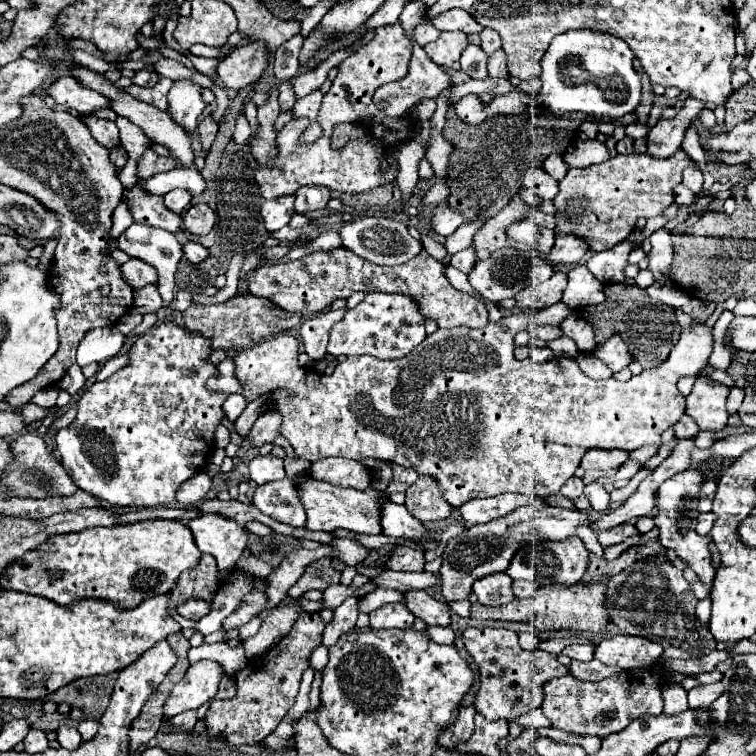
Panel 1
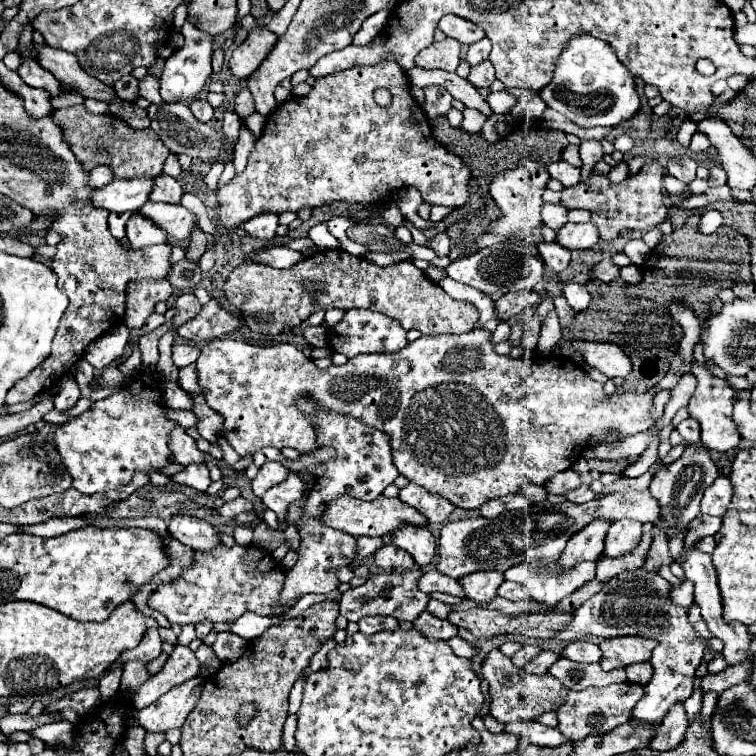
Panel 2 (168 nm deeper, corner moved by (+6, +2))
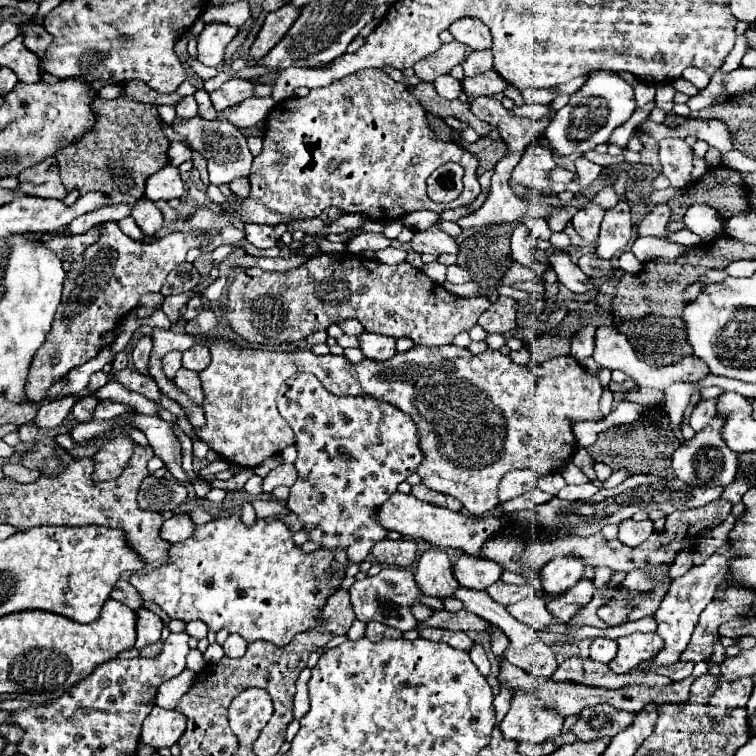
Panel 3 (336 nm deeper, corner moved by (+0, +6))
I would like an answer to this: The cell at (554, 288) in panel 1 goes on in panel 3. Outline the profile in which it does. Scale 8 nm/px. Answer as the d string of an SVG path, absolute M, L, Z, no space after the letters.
M500 295L496 301L492 301L490 309L482 313L478 325L482 325L488 333L508 333L516 327L516 313L518 301Z

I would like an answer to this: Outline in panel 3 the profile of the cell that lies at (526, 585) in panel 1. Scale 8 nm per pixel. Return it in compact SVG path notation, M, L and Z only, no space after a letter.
M496 581L494 585L490 585L488 595L494 597L494 601L502 603L502 605L510 605L510 603L518 603L524 597L528 597L532 593L530 585L508 585L504 581Z

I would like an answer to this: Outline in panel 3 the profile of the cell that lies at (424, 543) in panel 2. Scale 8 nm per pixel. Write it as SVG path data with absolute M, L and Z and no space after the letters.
M428 549L418 559L416 581L430 597L450 597L458 587L450 557L442 549Z

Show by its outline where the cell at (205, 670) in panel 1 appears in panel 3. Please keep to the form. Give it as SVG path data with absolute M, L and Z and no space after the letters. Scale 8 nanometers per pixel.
M154 705L142 723L140 741L156 749L172 747L186 729L186 715L180 709L164 709Z

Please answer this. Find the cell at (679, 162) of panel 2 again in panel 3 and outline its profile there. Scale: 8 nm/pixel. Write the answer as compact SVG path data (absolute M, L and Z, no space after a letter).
M662 139L660 143L662 173L670 179L672 187L686 187L692 183L694 151L684 139Z

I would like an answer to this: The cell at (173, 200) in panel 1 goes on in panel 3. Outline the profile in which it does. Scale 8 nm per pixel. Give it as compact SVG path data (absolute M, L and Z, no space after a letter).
M166 165L164 169L154 173L146 181L146 197L150 201L158 201L158 199L170 201L170 199L182 197L182 195L184 195L184 183L180 179L178 167Z

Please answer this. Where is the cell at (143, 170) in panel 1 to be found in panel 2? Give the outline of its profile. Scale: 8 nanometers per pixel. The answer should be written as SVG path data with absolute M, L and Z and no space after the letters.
M84 105L56 109L54 121L62 125L62 137L70 145L76 159L84 165L84 171L92 171L98 165L112 169L116 179L150 179L162 173L162 165L170 155L168 147L152 129L132 129L126 121L114 115L94 115Z

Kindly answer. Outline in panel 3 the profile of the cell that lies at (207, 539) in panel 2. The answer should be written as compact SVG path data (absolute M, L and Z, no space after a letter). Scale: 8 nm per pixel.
M178 513L178 515L172 515L168 521L164 521L162 537L166 537L166 541L170 543L180 543L192 537L194 529L196 529L196 523L192 521L192 517L188 513Z

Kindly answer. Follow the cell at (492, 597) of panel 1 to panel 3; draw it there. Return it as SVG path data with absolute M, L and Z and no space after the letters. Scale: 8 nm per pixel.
M462 555L454 565L454 577L462 587L486 591L492 583L496 583L502 575L502 567L494 561Z

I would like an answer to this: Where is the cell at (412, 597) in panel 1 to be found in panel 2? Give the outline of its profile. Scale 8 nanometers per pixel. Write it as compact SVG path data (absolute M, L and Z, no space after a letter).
M428 611L420 613L420 617L414 621L414 629L428 639L442 639L442 641L448 641L458 635L458 627L450 625L446 619L442 621L442 619L430 615Z

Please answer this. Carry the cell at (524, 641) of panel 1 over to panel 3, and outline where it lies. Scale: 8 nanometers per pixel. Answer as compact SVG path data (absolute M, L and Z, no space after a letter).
M502 631L494 633L494 635L492 635L492 651L494 651L498 657L502 657L502 655L506 653L506 647L508 647L508 637L506 637Z

